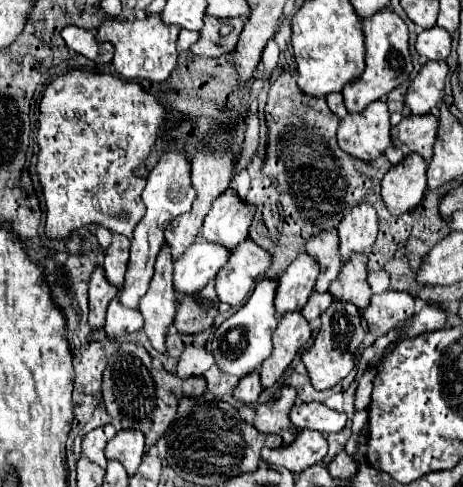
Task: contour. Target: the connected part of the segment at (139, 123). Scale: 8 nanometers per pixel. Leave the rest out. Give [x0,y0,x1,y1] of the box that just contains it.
[36,71,166,239]

